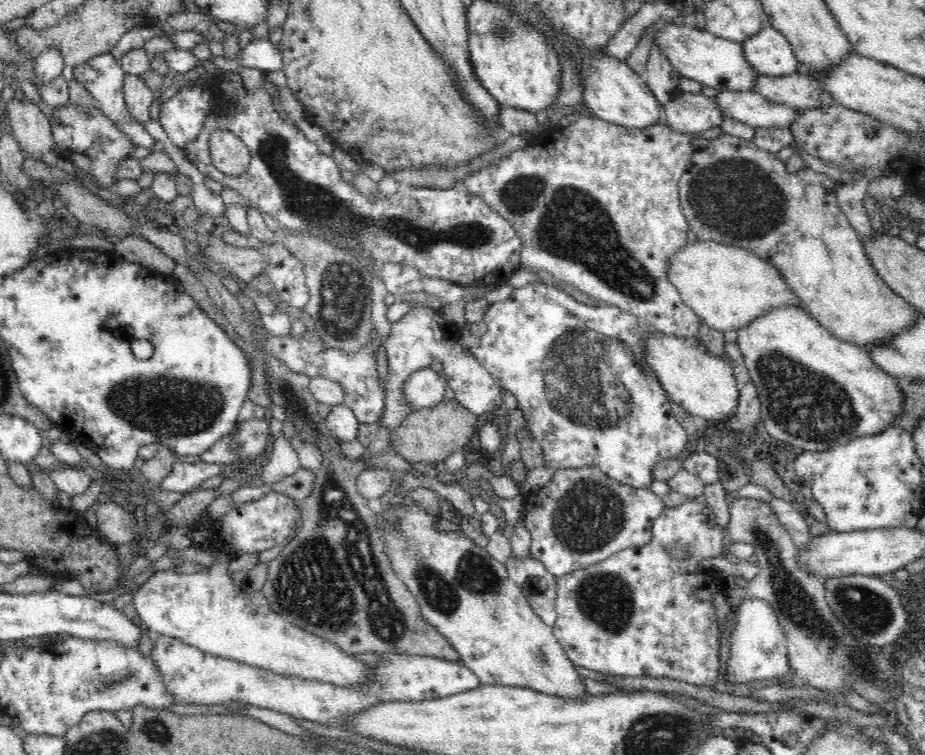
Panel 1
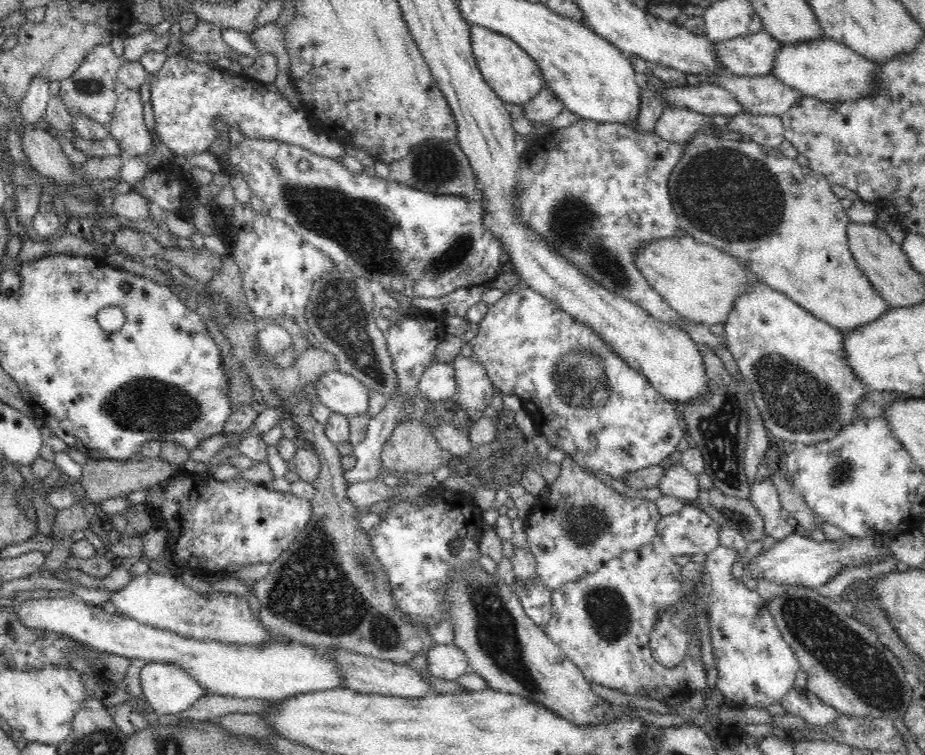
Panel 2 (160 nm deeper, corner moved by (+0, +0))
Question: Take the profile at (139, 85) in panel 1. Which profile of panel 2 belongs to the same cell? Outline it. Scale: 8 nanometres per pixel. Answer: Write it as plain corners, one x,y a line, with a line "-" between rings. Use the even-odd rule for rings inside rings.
121,87
114,118
109,122
109,136
120,147
119,157
126,162
130,157
138,157
152,150
151,137
144,123
141,93

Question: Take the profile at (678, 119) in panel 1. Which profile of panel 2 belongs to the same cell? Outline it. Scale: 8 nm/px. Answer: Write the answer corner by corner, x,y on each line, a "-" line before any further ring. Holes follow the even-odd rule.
666,107
657,120
654,132
670,142
684,142
704,124
710,122
710,116
690,111

